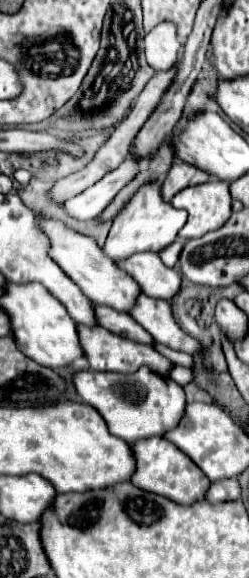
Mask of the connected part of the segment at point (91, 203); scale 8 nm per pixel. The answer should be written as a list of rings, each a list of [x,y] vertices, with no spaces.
[[[129,156],[119,168],[105,174],[99,182],[89,186],[85,192],[63,202],[63,210],[75,220],[93,220],[105,206],[115,198],[115,194],[143,168],[141,160]]]

